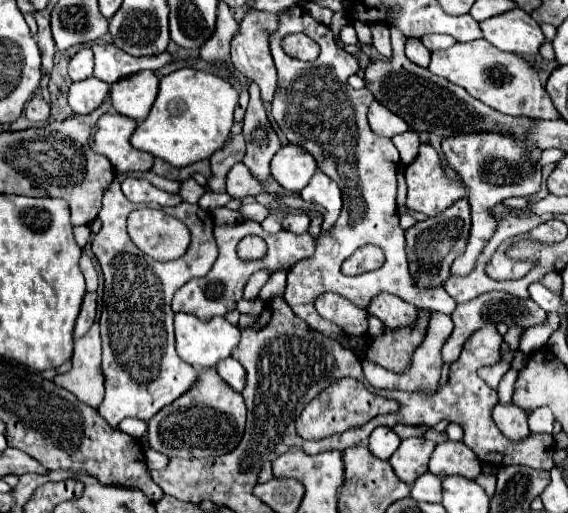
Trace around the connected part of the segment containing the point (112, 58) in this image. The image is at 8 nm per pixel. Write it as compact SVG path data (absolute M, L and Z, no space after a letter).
M93 44L91 50L93 50L95 62L93 76L107 84L113 84L139 70L159 70L171 62L171 56L167 52L135 58L113 44Z

